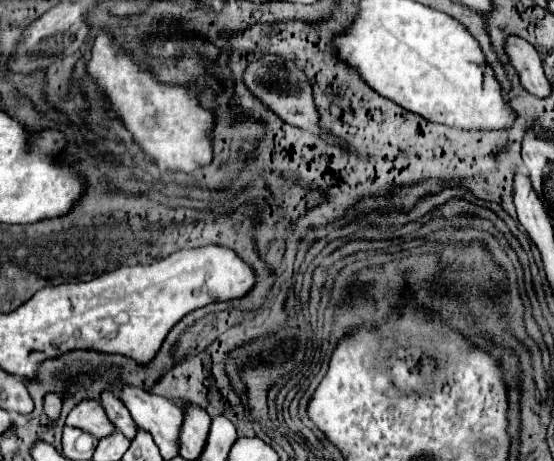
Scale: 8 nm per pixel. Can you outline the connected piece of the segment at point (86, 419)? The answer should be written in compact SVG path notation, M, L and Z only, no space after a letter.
M82 399L66 417L66 425L78 427L96 439L102 439L104 435L110 435L116 427L108 421L104 415L104 409L96 399Z

